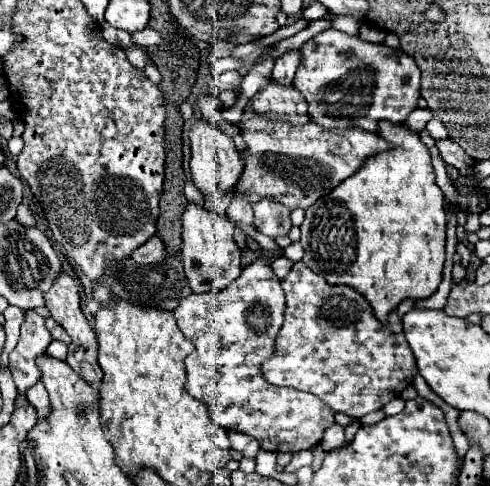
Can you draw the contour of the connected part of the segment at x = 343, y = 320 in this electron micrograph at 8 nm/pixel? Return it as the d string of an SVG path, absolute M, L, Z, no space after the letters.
M302 261L294 263L286 279L282 281L282 289L286 293L286 311L284 325L278 335L276 353L272 359L264 361L264 377L272 385L294 387L298 391L306 391L322 399L330 409L346 413L350 417L360 419L362 415L382 409L394 397L398 397L408 385L414 383L414 375L418 373L416 359L408 347L404 337L402 323L396 311L390 311L388 323L376 319L366 297L348 285L330 285L322 275L316 275Z

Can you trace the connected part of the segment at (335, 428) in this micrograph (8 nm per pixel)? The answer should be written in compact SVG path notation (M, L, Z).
M334 423L332 427L328 427L328 429L324 431L322 441L320 441L320 445L322 445L324 451L330 451L330 449L334 449L334 447L340 447L342 443L344 443L344 427L338 425L338 423Z

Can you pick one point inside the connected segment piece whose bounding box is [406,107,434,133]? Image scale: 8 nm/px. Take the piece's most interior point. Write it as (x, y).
(417, 121)

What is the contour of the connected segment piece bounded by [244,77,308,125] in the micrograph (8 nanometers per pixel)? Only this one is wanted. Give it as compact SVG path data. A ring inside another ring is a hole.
M268 77L266 85L246 105L244 121L250 119L250 113L254 111L266 113L274 119L288 119L296 125L308 121L308 103L304 95L294 85L282 85L272 77Z

